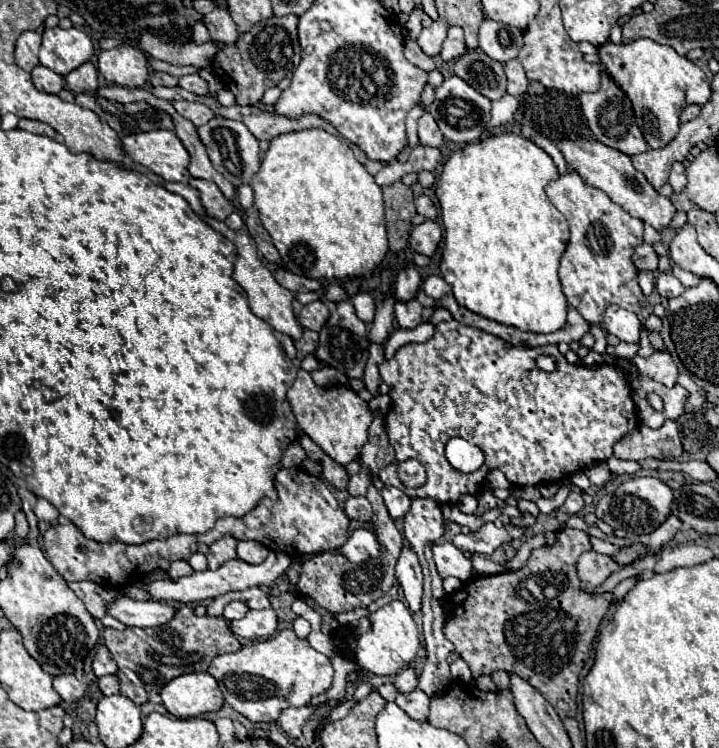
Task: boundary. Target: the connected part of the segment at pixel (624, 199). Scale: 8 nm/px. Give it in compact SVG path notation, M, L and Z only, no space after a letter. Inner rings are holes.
M557 140L555 142L559 146L559 150L563 152L567 164L577 170L583 180L599 190L603 190L615 204L619 204L625 212L629 212L631 216L651 224L657 232L671 228L671 220L677 214L675 206L671 204L669 198L657 194L657 190L647 182L647 178L635 170L635 166L631 164L629 156L609 148L597 140Z

